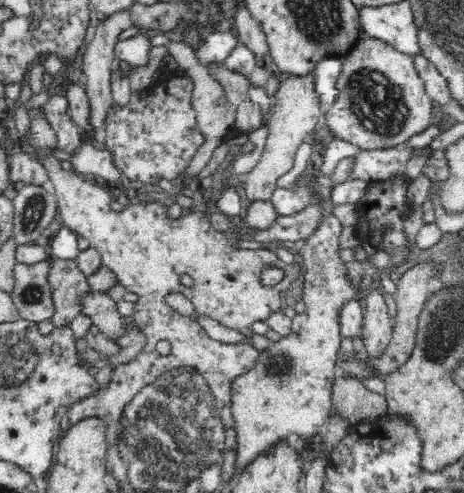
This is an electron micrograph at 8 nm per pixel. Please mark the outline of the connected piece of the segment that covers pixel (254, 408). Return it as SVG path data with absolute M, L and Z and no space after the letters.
M333 214L325 217L323 224L312 233L300 250L304 265L303 275L303 301L305 311L296 314L291 319L291 332L280 341L274 342L270 348L264 348L258 354L256 366L248 370L246 374L238 376L232 381L232 417L236 429L236 468L234 477L258 455L266 449L271 448L280 439L286 439L290 434L297 434L301 438L315 440L320 426L328 422L330 412L332 412L332 386L338 371L336 358L340 351L341 328L338 323L340 310L346 302L353 300L356 296L354 285L348 277L348 268L340 258L340 234L342 234L342 224Z

